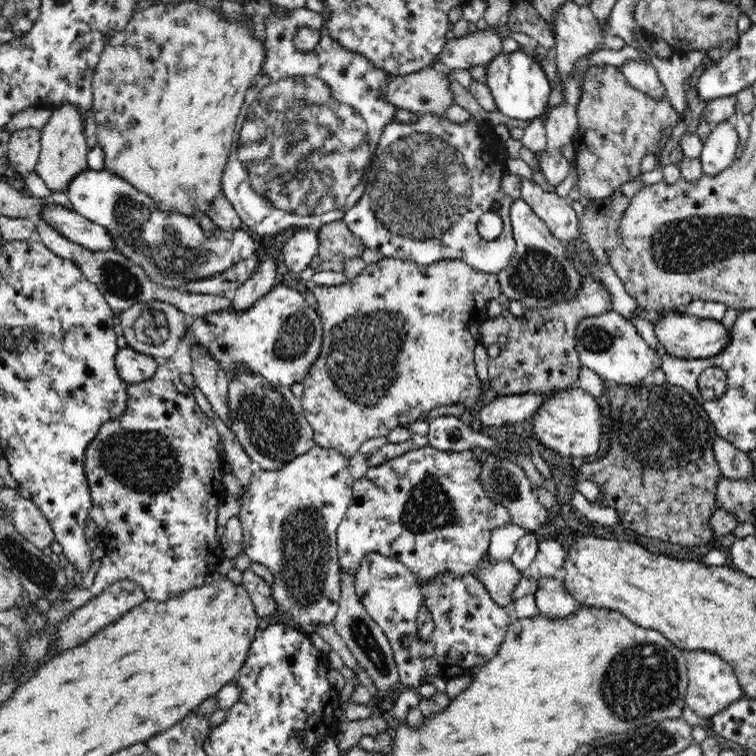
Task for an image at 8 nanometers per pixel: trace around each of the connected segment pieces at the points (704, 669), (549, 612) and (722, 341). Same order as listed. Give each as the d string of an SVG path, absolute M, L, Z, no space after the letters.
M683 650L683 658L686 660L689 686L686 692L685 704L701 719L710 719L714 714L721 712L737 700L744 699L742 688L737 681L733 669L713 653L704 651Z
M561 576L544 577L537 583L534 595L538 614L550 619L565 619L582 608L583 605L570 594Z
M676 310L663 311L655 316L656 322L653 323L654 335L656 335L658 343L660 343L660 349L673 357L697 360L709 359L722 352L724 346L730 340L730 329L724 328L716 320L697 318L688 313L682 314Z

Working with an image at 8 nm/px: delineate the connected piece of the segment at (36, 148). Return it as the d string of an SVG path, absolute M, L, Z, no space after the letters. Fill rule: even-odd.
M41 129L18 130L10 135L7 156L11 167L26 177L36 170L41 151Z

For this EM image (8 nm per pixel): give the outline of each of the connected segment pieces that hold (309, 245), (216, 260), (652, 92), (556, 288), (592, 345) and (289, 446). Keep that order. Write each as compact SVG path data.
M300 228L300 232L283 248L284 263L288 271L300 274L311 266L319 248L317 234Z
M87 169L74 176L65 190L72 211L83 218L105 226L116 247L126 258L139 264L152 282L173 289L182 289L188 282L226 272L242 259L256 252L255 240L240 228L238 232L214 230L206 238L199 222L184 214L167 214L144 192L135 190L126 180L105 171Z
M626 61L622 72L634 88L650 95L653 99L668 99L666 87L662 84L651 62Z
M521 198L512 202L510 206L510 217L512 230L515 241L515 252L510 258L510 262L497 272L498 285L500 285L501 293L511 300L521 300L524 302L526 309L544 309L557 304L562 298L570 298L576 294L576 290L580 290L582 281L580 281L580 273L576 271L576 267L568 261L567 248L556 237L551 234L551 230L531 209L528 204Z
M612 311L596 318L584 318L578 323L576 329L577 345L576 350L582 367L589 368L601 376L608 384L638 386L644 380L650 380L650 375L658 368L661 368L662 359L658 351L654 350L632 325L630 320L622 317L618 312Z
M242 371L237 379L229 379L227 408L229 428L250 460L258 462L264 470L278 470L315 446L313 430L304 416L301 400L288 387L273 385L262 375Z

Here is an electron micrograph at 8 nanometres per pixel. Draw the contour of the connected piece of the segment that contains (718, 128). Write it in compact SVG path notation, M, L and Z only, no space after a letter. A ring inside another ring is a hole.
M728 120L716 125L703 142L699 157L702 173L708 176L722 174L734 163L736 148L738 148L738 134L733 121Z

